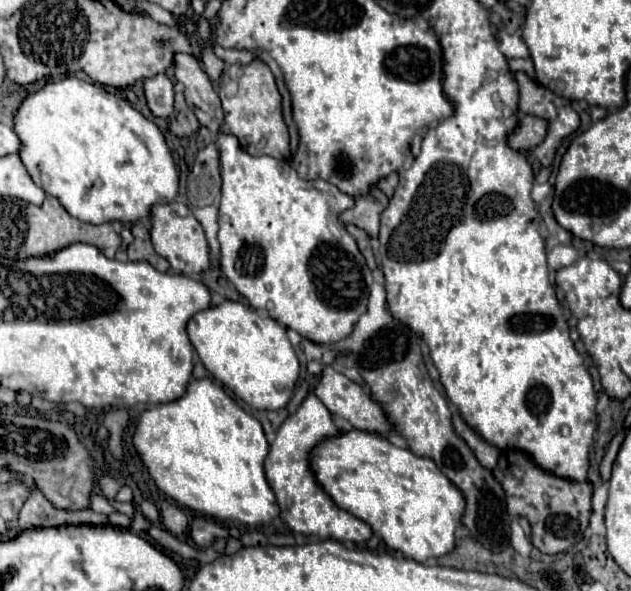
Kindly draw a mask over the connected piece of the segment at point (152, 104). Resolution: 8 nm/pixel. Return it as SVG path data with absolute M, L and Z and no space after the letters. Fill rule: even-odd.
M158 73L150 79L144 79L144 95L150 111L156 117L168 119L172 115L172 105L174 105L174 91L172 91L172 81L164 75Z

